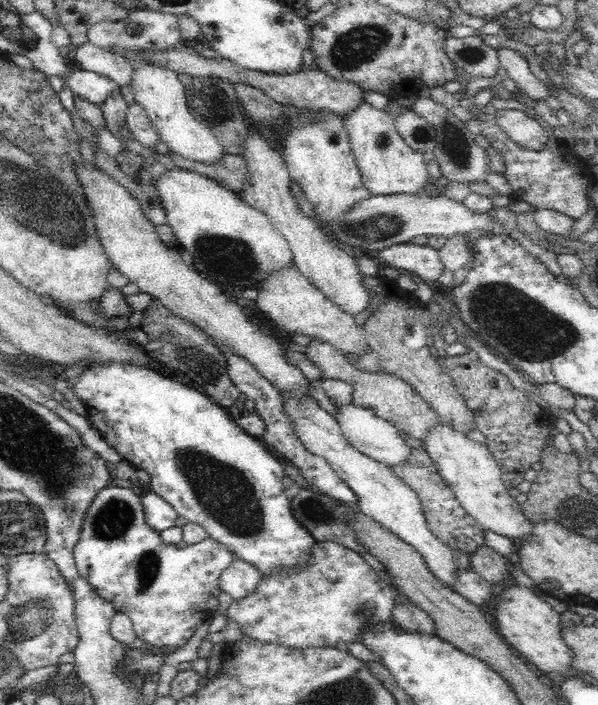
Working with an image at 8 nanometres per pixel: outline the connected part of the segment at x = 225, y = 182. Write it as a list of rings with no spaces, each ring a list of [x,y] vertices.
[[[173,152],[167,155],[182,169],[218,180],[218,182],[222,182],[223,187],[226,186],[226,188],[238,190],[238,192],[244,186],[245,177],[248,175],[248,170],[245,170],[244,157],[241,154],[233,155],[225,153],[216,164],[188,160]]]

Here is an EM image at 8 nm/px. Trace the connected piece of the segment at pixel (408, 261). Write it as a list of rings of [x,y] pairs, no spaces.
[[[393,244],[379,251],[376,258],[382,258],[384,264],[390,264],[392,267],[409,270],[423,280],[438,281],[445,270],[438,251],[428,245]]]

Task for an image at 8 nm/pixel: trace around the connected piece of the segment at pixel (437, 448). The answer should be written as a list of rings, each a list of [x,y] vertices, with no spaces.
[[[442,421],[433,425],[423,442],[425,451],[436,464],[437,472],[454,492],[458,503],[483,529],[492,530],[511,540],[524,540],[532,533],[533,522],[526,518],[521,504],[505,488],[502,472],[487,446],[470,440]]]

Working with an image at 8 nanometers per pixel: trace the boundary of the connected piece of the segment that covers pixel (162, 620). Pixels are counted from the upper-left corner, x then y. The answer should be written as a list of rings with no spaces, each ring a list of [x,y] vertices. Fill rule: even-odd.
[[[111,485],[102,488],[84,516],[80,540],[72,554],[77,570],[96,594],[114,605],[116,613],[130,616],[136,638],[150,646],[142,650],[123,645],[126,672],[142,672],[150,678],[152,674],[159,674],[165,661],[167,655],[162,648],[184,646],[196,632],[196,626],[210,616],[206,602],[235,554],[210,538],[185,548],[166,544],[160,533],[146,523],[141,501],[131,488]]]

